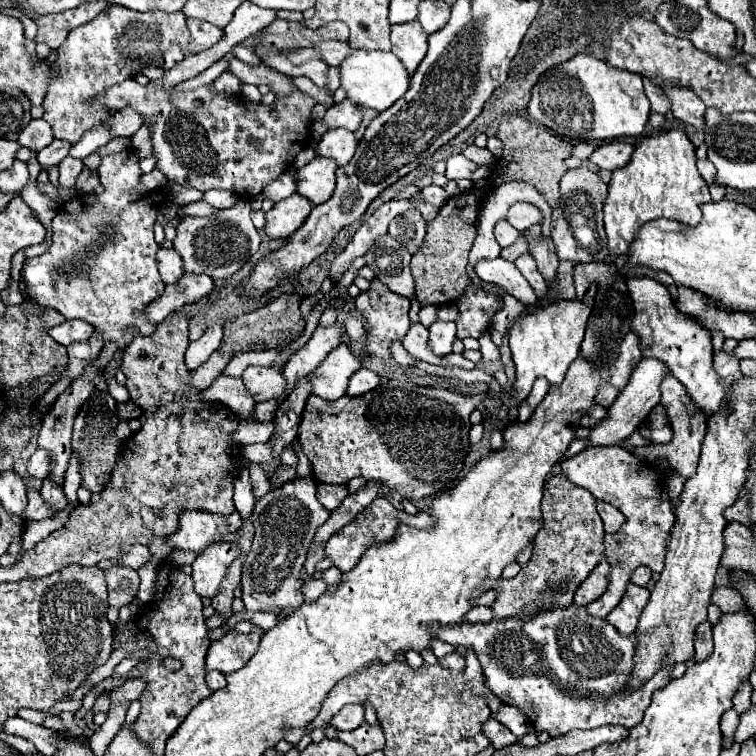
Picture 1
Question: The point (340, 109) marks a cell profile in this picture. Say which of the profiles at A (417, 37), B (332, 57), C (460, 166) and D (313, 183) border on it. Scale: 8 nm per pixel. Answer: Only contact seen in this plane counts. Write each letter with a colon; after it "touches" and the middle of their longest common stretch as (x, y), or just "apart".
A: apart
B: apart
C: apart
D: apart

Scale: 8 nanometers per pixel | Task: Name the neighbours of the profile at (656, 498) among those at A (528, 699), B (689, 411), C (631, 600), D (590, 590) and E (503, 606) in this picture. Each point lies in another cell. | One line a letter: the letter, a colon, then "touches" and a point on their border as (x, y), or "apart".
A: touches (592, 614)
B: touches (642, 458)
C: touches (618, 602)
D: touches (607, 583)
E: touches (580, 486)

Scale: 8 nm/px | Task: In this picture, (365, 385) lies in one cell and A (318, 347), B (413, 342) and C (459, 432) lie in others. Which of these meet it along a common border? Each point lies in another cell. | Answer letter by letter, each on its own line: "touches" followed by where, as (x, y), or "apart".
A: apart
B: apart
C: touches (364, 392)

